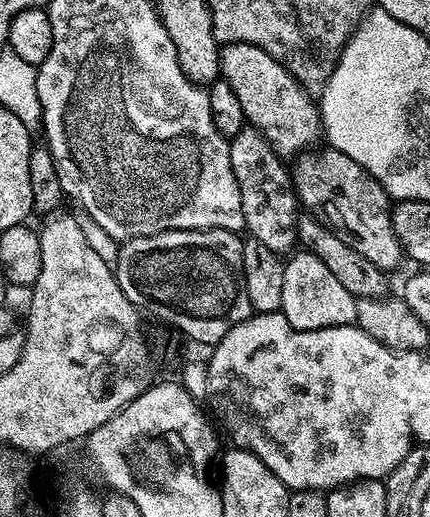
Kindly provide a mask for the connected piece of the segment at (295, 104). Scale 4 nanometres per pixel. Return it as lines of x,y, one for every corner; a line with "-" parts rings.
249,43
225,45
219,51
219,72
237,94
247,125
263,133
279,157
290,159
298,153
306,154
310,145
321,141
320,106
311,102
312,94
273,55

